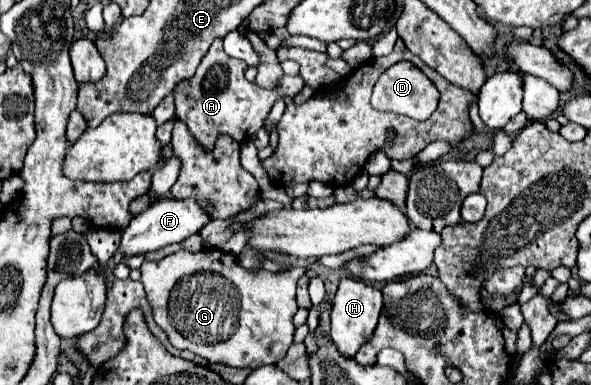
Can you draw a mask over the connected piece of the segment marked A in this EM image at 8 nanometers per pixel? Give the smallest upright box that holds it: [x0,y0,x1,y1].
[176,39,304,151]

